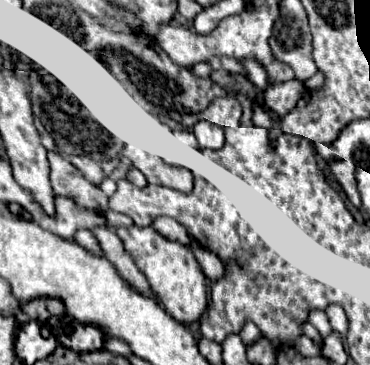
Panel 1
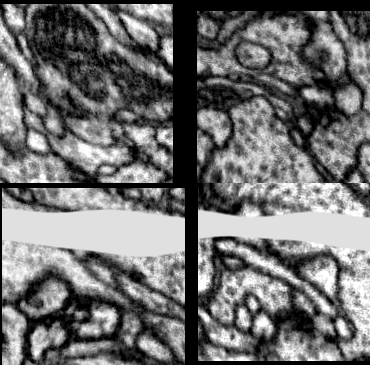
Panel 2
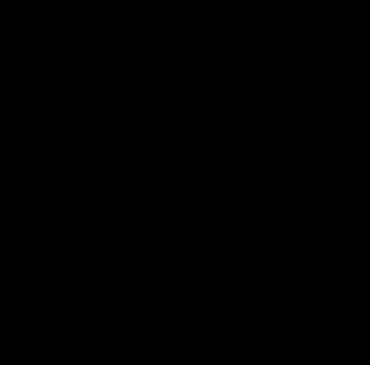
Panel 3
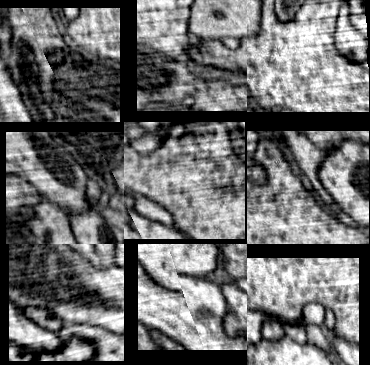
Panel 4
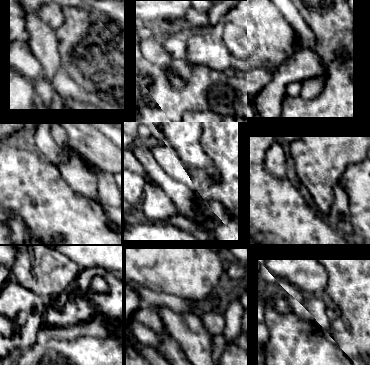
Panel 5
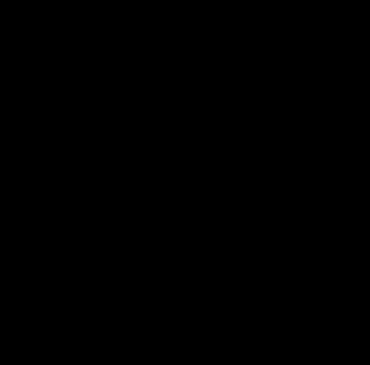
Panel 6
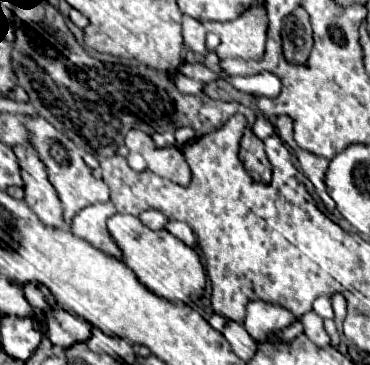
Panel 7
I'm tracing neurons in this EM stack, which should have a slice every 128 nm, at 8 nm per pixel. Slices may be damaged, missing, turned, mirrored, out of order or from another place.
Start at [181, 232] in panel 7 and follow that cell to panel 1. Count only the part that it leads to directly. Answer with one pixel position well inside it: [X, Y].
[210, 266]

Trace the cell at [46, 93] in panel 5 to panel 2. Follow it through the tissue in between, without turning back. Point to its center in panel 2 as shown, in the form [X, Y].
[86, 157]

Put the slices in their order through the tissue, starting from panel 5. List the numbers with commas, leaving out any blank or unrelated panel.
5, 2, 1, 7, 4

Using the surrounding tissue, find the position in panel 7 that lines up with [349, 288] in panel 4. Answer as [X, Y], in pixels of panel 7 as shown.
[361, 286]

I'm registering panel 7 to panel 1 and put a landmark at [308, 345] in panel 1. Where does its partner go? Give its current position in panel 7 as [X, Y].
[306, 322]

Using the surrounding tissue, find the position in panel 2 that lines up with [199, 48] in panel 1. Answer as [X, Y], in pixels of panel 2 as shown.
[218, 64]

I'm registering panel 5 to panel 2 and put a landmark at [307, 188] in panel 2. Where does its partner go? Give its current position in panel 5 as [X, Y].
[284, 217]

